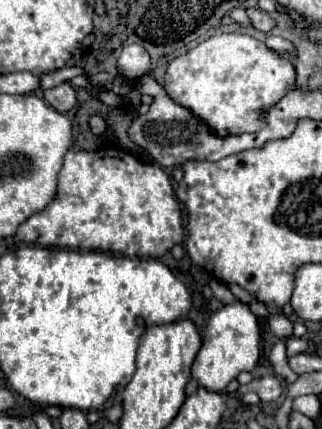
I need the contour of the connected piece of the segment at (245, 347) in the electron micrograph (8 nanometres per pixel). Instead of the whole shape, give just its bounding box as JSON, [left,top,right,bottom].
[186,301,260,395]

